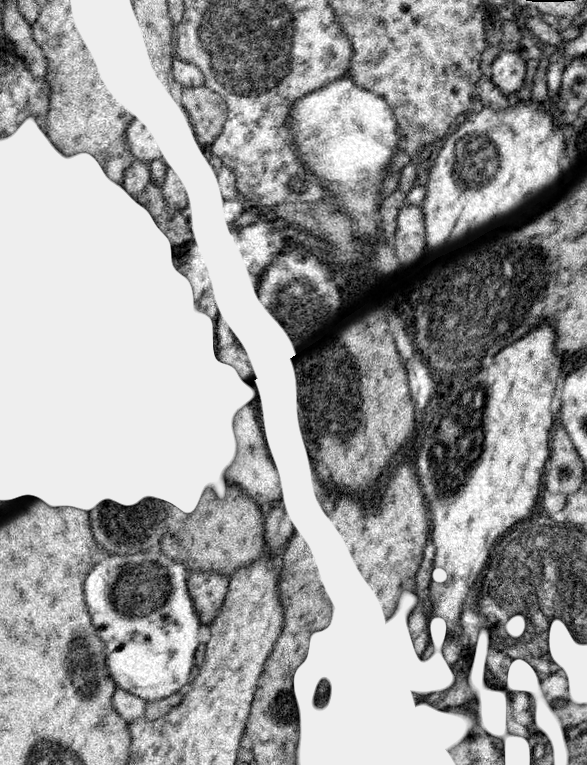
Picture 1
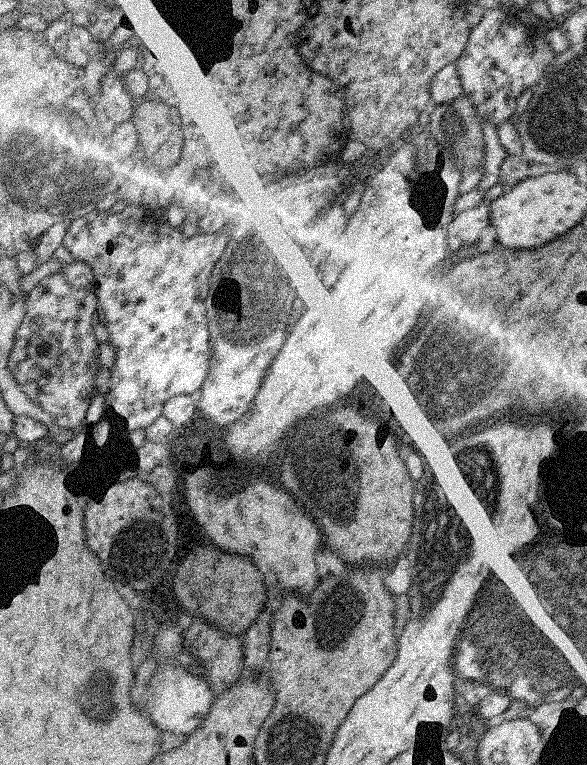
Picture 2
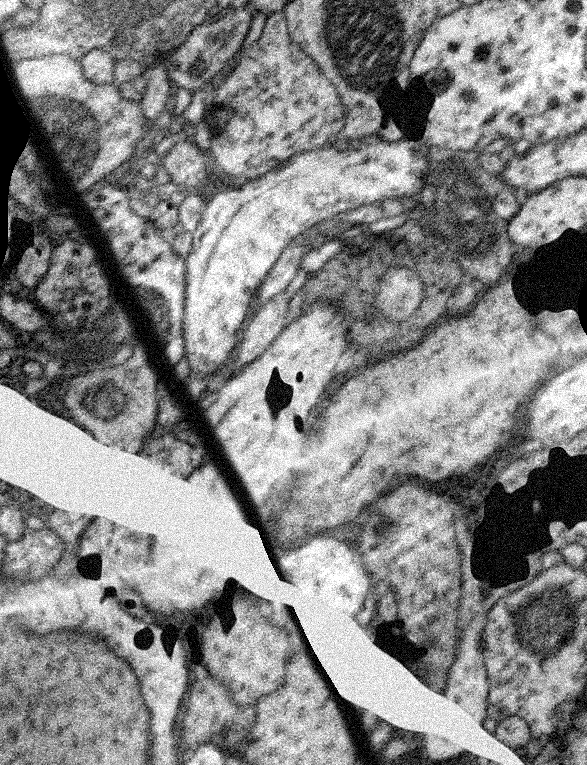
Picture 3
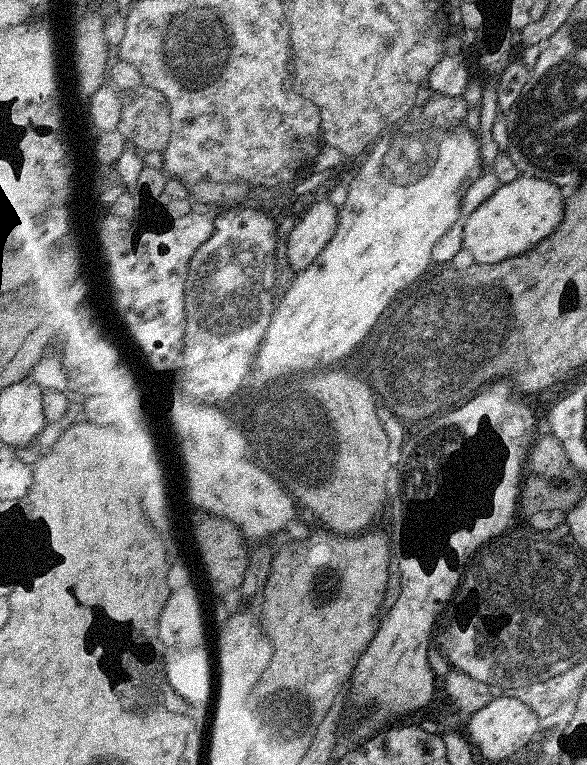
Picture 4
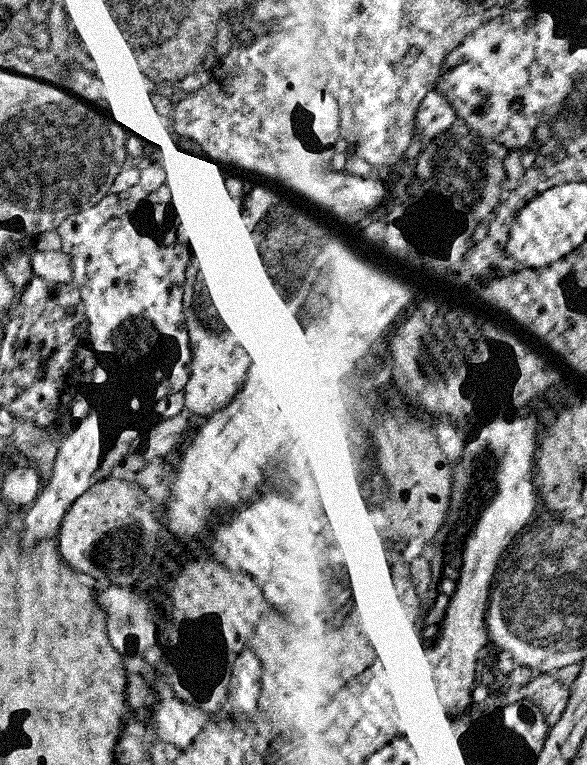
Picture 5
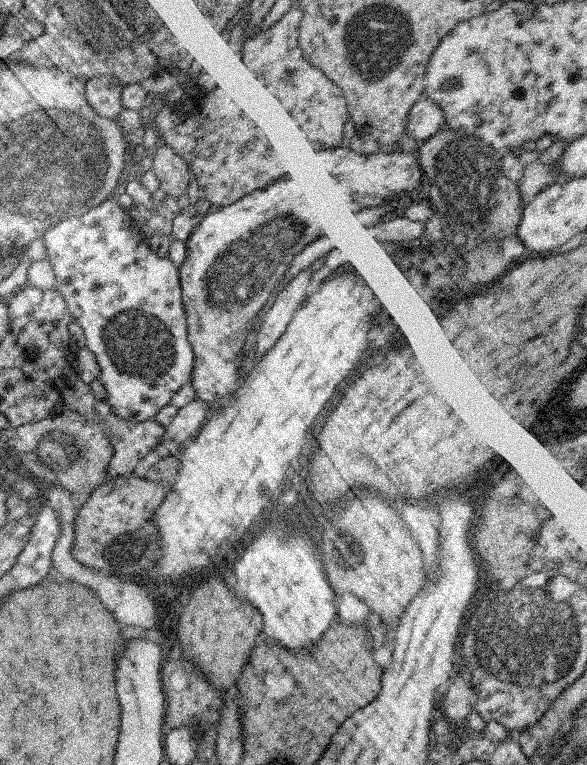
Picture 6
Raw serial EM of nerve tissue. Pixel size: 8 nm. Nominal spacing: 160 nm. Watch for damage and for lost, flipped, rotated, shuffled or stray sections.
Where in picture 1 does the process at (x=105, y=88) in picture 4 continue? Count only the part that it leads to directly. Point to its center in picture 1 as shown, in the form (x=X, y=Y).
(x=146, y=144)

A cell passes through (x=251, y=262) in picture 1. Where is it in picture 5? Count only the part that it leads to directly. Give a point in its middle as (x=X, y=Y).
(x=135, y=292)

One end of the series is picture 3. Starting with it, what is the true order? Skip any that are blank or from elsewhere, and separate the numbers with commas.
3, 6, 5, 2, 4, 1

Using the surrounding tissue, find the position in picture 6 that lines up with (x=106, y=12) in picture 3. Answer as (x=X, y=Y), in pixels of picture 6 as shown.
(x=101, y=34)

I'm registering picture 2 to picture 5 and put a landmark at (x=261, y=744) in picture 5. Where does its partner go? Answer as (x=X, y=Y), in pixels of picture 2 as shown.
(x=268, y=747)

